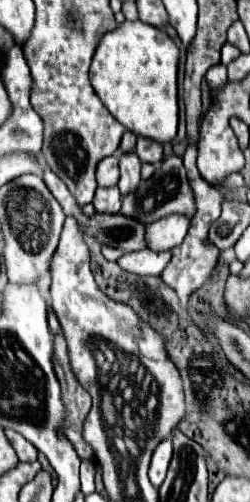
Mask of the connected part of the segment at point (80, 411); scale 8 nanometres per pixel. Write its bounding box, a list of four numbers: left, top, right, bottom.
[51,333,93,459]

